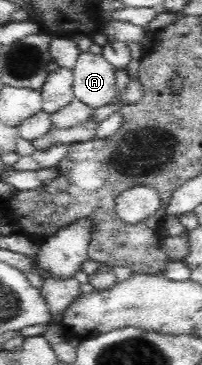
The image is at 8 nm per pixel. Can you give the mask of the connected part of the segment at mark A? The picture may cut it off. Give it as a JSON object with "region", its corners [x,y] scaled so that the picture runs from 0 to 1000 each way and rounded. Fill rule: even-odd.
{"region":[[[401,140],[356,192],[381,274],[480,299],[574,266],[574,184],[510,148]]]}

